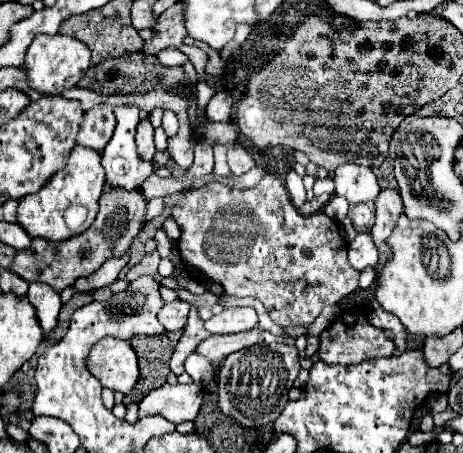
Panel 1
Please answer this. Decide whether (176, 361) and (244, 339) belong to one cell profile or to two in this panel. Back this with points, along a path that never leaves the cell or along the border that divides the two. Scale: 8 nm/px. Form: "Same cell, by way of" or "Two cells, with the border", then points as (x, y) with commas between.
Two cells, with the border (194, 353), (194, 351), (196, 351), (197, 349), (197, 346), (203, 340), (206, 340), (209, 336), (212, 335)

